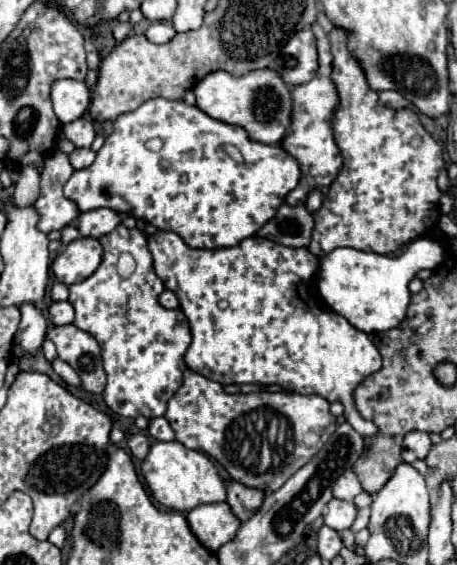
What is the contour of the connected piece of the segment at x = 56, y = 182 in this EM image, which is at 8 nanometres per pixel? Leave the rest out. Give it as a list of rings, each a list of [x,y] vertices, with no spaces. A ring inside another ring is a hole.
[[[56,151],[50,157],[46,157],[40,181],[40,195],[34,203],[40,213],[40,223],[38,223],[40,231],[50,233],[54,229],[62,229],[80,215],[74,201],[66,199],[62,193],[62,187],[72,173],[74,169],[66,153]]]

